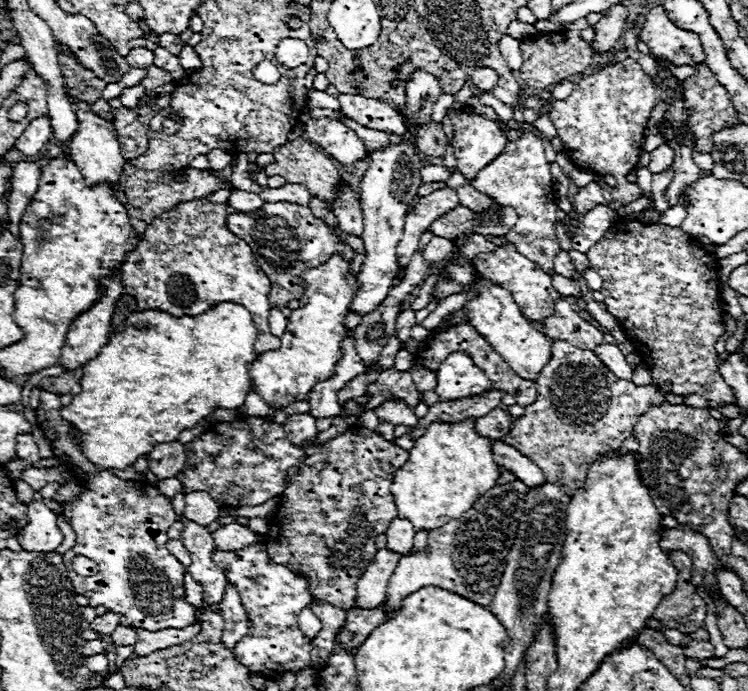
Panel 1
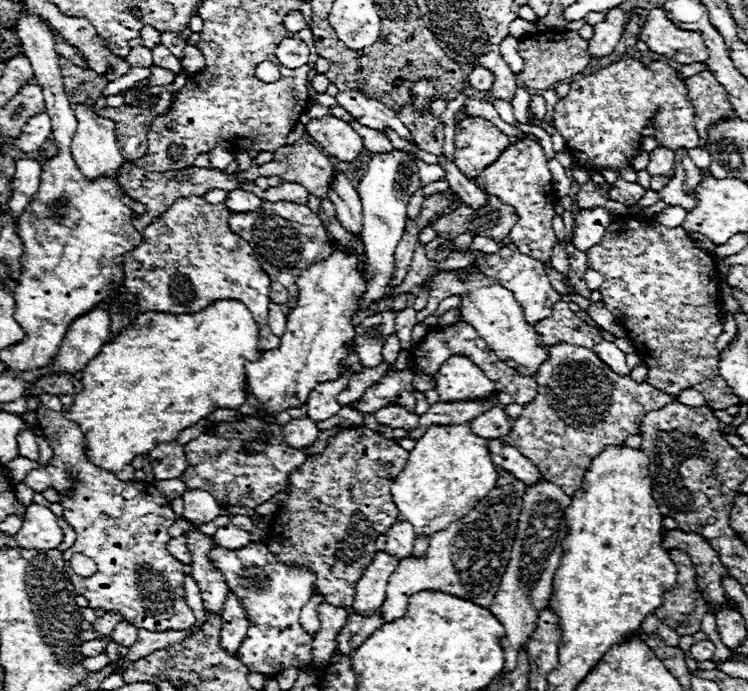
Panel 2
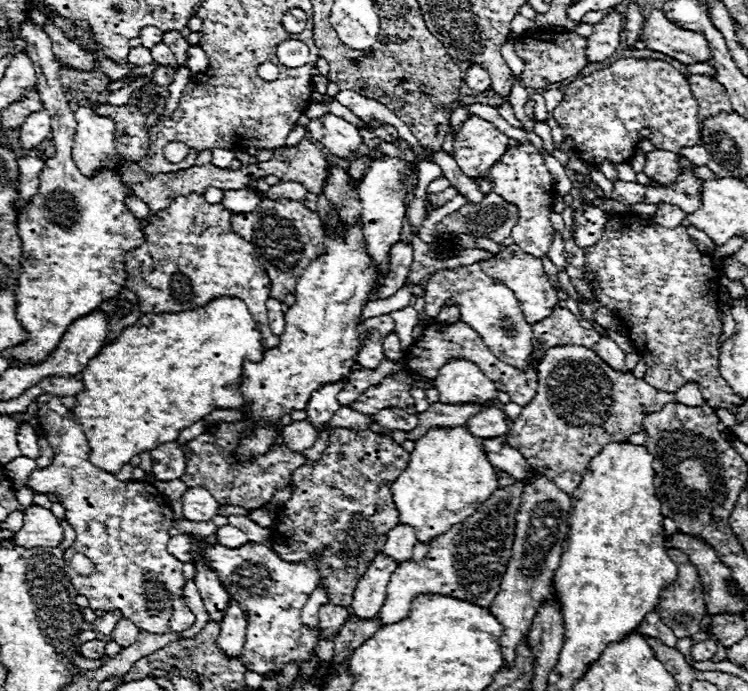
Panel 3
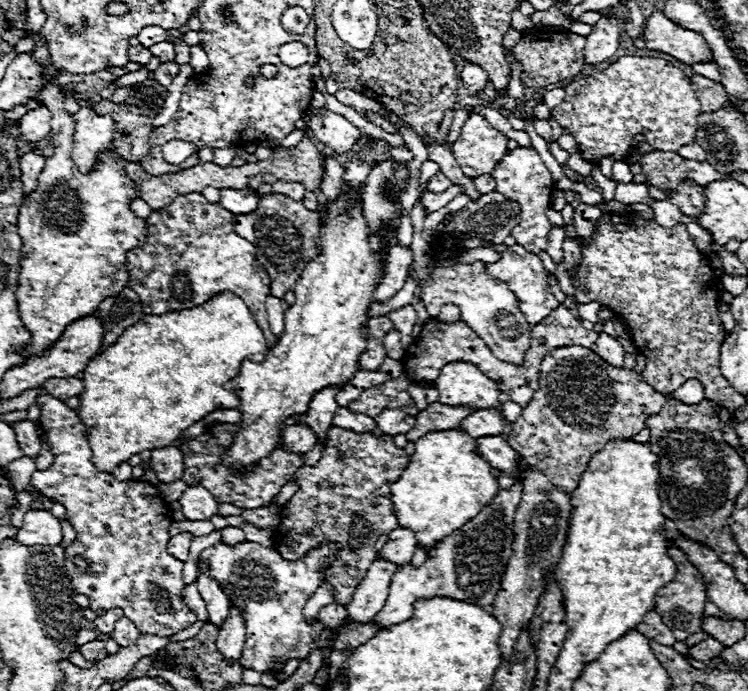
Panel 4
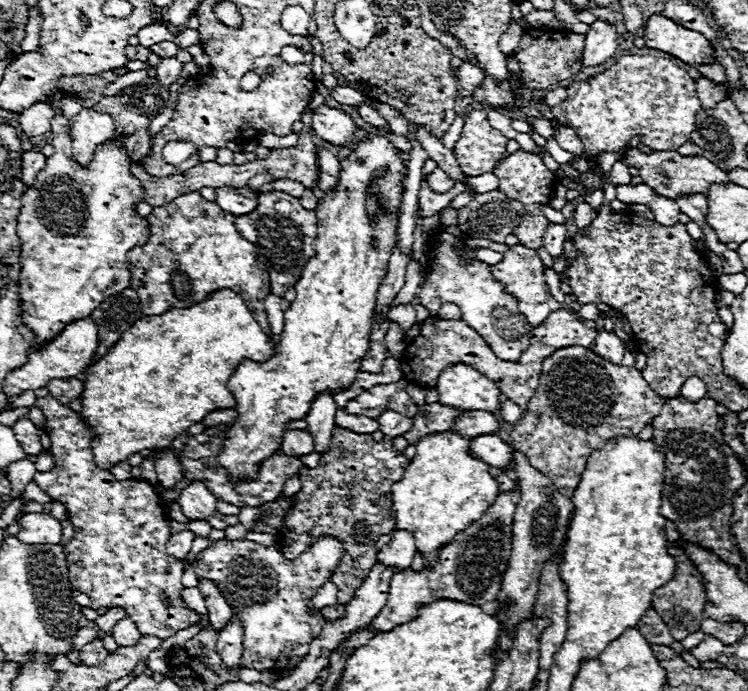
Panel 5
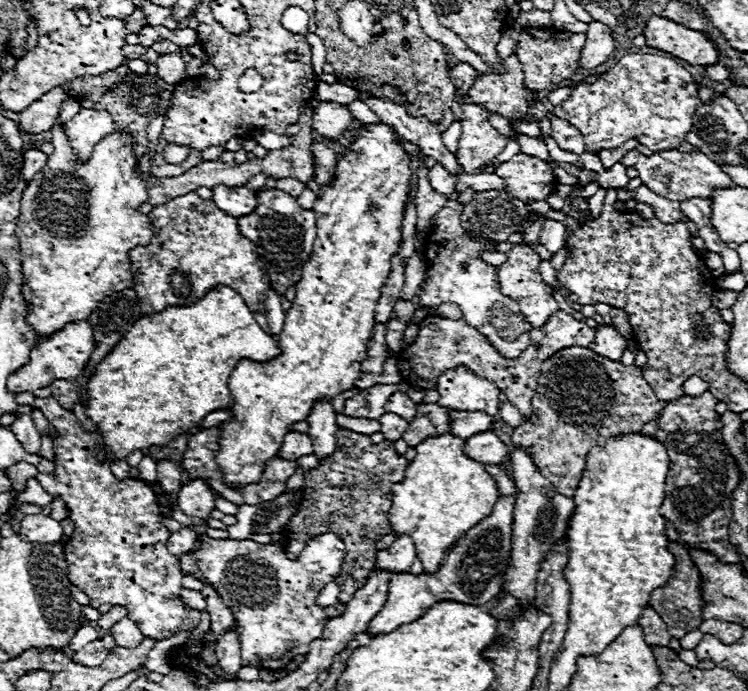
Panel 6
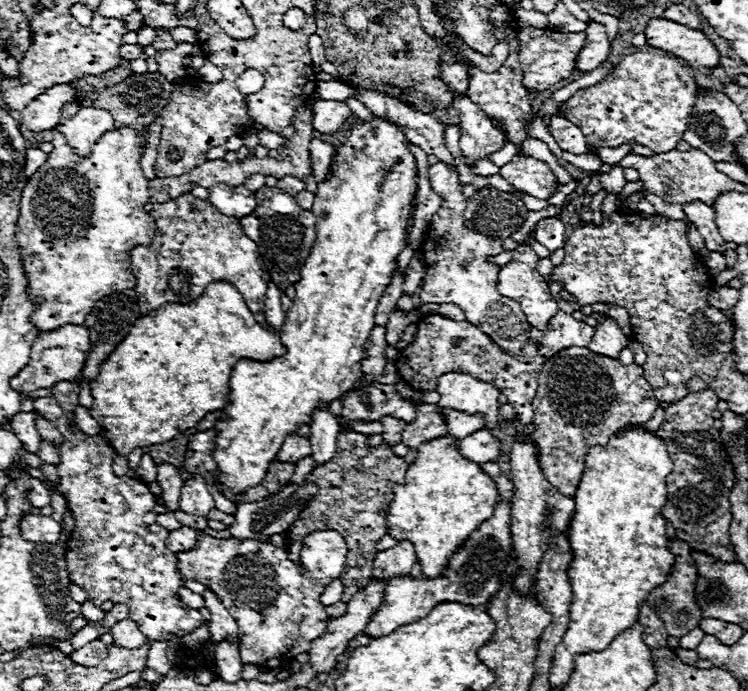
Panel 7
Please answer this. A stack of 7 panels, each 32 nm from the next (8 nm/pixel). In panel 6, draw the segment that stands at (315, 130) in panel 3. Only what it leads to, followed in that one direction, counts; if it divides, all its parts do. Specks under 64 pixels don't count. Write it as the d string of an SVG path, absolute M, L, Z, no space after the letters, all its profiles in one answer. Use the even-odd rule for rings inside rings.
M320 102L314 108L312 128L324 138L340 142L342 138L350 136L350 132L354 130L352 128L352 114L342 104Z

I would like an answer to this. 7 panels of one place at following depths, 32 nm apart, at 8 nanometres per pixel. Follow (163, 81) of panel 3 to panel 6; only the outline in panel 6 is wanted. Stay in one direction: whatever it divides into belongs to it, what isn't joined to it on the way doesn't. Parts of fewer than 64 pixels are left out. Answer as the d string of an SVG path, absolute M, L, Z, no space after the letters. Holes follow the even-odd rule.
M180 48L176 54L166 54L160 56L156 66L158 66L158 76L166 82L166 84L176 84L178 80L184 78L184 60L180 58L180 52L184 52L186 48Z

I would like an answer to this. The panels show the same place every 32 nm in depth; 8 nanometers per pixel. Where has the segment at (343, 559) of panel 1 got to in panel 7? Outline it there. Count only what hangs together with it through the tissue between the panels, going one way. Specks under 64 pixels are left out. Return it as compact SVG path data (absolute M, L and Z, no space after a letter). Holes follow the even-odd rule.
M340 430L338 432L338 450L328 464L316 466L310 474L306 474L308 484L316 484L320 488L320 494L316 494L308 506L304 506L304 512L294 520L290 532L284 532L284 542L286 542L286 552L290 554L300 554L302 542L308 534L316 530L336 530L342 534L342 538L348 544L348 560L346 560L346 570L338 578L344 584L344 594L342 602L352 600L352 594L362 590L368 584L370 572L372 572L372 562L376 556L376 542L388 534L388 524L386 524L386 514L392 502L392 486L396 482L404 480L408 462L392 452L388 444L380 444L370 448L368 446L368 436L350 432L350 430ZM326 516L346 516L346 518L326 518ZM352 568L358 568L358 580L348 578L348 572Z

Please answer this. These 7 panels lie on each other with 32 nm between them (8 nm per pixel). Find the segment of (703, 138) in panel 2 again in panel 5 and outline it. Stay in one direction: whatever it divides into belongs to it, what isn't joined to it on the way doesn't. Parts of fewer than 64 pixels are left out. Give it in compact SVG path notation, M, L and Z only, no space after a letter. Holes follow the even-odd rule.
M700 76L698 80L694 80L694 88L698 98L702 100L702 108L714 108L720 100L726 100L726 90L722 90L718 84L714 84L712 80Z

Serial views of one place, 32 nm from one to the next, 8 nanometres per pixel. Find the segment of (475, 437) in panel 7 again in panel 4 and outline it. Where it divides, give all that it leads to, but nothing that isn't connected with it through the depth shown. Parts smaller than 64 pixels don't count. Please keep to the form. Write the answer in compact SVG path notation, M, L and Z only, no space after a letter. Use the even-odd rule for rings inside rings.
M502 436L478 438L478 450L492 464L492 468L498 468L512 476L520 474L520 454L516 454Z

